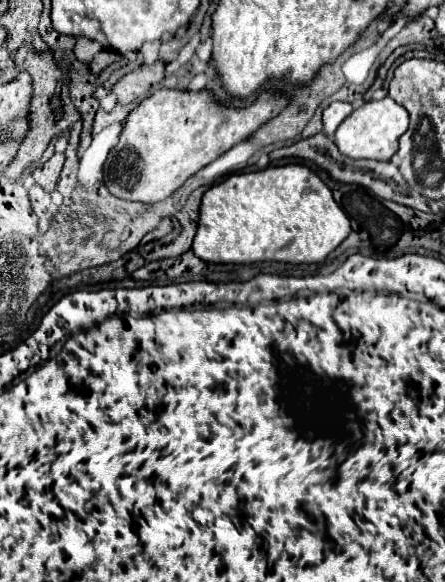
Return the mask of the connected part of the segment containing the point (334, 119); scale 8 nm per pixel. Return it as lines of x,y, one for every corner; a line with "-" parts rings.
331,102
325,110
323,110
323,132
333,138
337,126
353,112
349,102

